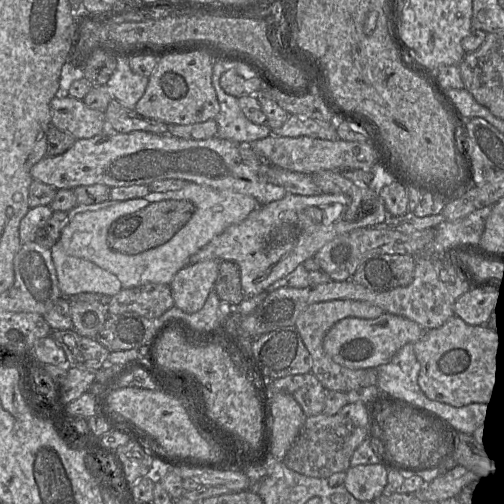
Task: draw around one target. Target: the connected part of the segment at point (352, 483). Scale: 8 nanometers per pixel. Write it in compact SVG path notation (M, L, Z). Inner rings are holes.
M378 464L358 465L348 468L344 486L360 502L374 501L383 495L387 485L388 470Z

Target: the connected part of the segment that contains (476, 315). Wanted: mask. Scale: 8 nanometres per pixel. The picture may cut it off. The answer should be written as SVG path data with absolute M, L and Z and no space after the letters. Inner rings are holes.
M469 289L454 304L454 313L464 322L476 327L486 327L490 313L501 308L501 297L487 289Z

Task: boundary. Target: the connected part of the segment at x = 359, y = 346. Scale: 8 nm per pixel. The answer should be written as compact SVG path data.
M383 313L375 319L347 317L336 324L324 337L326 354L336 363L351 369L376 369L387 364L406 344L417 342L426 330L408 318Z

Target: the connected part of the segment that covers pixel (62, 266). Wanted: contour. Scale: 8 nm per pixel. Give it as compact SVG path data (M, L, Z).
M59 241L51 248L51 252L62 297L80 293L113 297L123 289L114 274L91 261L68 255Z

